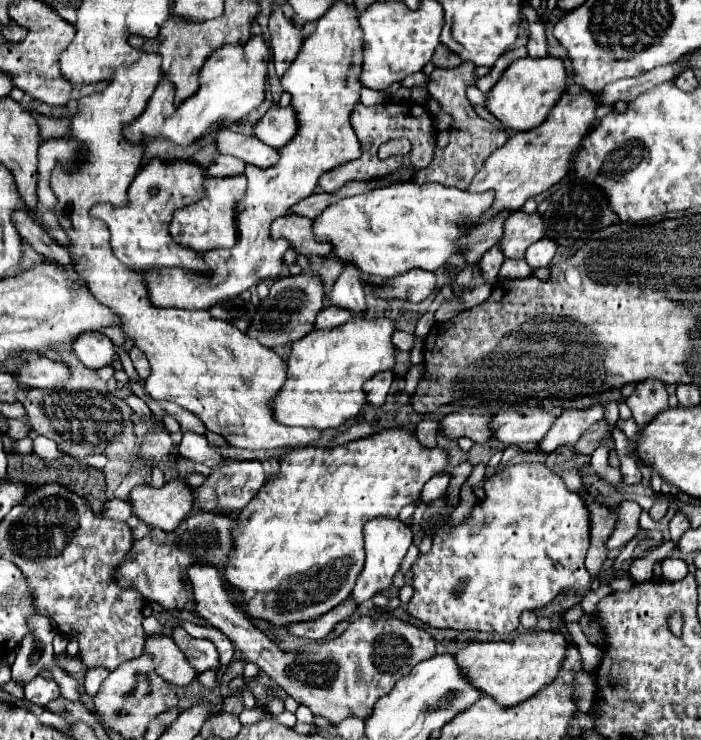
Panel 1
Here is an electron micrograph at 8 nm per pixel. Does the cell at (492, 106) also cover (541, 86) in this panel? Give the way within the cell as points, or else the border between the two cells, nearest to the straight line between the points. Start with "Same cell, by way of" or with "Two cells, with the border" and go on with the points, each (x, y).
Same cell, by way of (515, 95), (528, 93)

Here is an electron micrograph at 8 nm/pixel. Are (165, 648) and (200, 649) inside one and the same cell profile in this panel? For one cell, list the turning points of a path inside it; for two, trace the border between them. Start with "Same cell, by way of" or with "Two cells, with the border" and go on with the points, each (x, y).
Two cells, with the border (169, 634), (182, 651), (182, 654), (186, 655), (186, 660), (188, 660), (190, 666), (193, 666), (194, 670), (197, 670), (199, 674)

